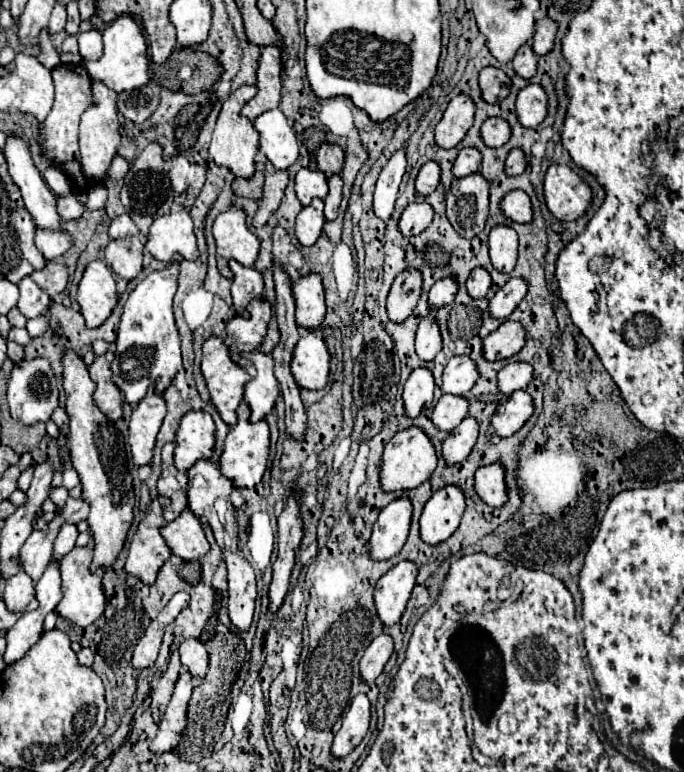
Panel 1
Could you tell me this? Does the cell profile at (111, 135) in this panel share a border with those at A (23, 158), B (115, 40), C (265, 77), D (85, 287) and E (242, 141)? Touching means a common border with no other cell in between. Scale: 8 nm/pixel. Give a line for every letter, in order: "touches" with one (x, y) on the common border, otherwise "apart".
A: apart
B: touches (105, 85)
C: apart
D: apart
E: apart

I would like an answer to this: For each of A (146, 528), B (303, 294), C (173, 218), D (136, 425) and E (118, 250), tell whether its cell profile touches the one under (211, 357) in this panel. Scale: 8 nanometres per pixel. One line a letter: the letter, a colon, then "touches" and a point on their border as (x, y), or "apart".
A: apart
B: apart
C: apart
D: apart
E: apart

